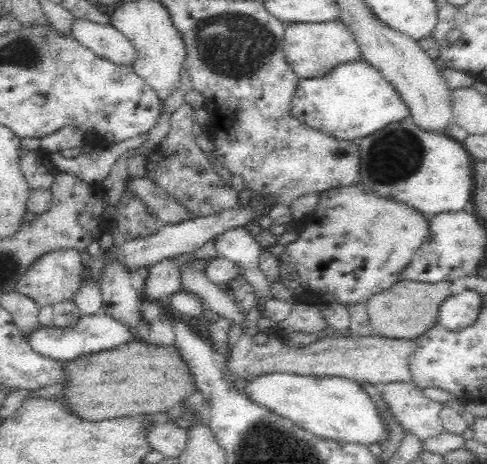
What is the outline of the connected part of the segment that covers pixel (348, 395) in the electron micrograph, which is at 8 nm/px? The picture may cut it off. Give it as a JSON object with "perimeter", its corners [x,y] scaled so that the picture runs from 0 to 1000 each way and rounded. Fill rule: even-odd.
{"perimeter":[[[561,802],[556,806],[528,806],[524,815],[499,819],[501,853],[530,875],[540,875],[554,890],[573,899],[591,901],[606,918],[620,927],[647,935],[651,942],[671,948],[731,955],[737,959],[758,959],[782,955],[795,940],[791,914],[778,899],[774,879],[764,860],[737,834],[737,825],[713,817],[713,813],[651,813],[618,810],[612,806],[589,806]]]}

